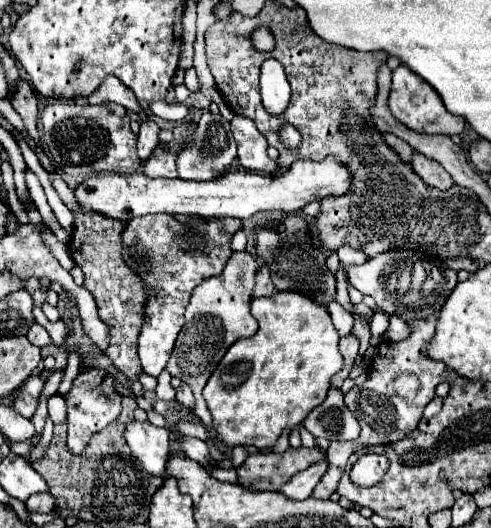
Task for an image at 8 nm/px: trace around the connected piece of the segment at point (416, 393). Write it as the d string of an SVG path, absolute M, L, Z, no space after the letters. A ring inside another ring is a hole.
M426 317L426 319L418 319L418 321L410 321L408 323L410 327L410 335L398 343L392 343L392 341L382 341L378 345L378 355L372 359L372 365L368 369L368 379L360 385L360 387L354 387L352 391L348 391L344 395L344 405L354 413L354 417L358 419L360 423L360 437L354 439L354 441L346 441L346 443L330 443L328 451L326 451L326 457L330 461L330 469L328 473L322 477L322 481L316 485L314 489L314 497L316 499L330 499L332 493L336 493L338 489L338 481L346 469L346 461L352 453L364 449L364 447L370 447L370 445L390 445L390 443L396 443L400 441L402 437L406 437L408 433L412 433L416 427L418 427L418 421L422 419L422 409L434 399L434 391L436 391L436 385L440 383L440 375L444 373L444 365L440 365L440 361L430 361L426 355L424 355L424 347L428 345L428 339L434 337L434 329L436 329L436 317ZM406 377L416 377L414 385L408 385L406 383Z

